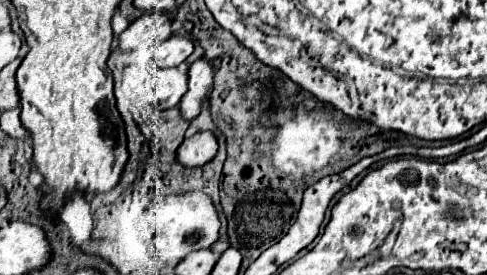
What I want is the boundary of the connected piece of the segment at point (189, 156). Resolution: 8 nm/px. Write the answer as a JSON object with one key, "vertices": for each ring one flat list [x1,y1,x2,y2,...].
{"vertices":[[198,132,192,138,186,138,178,152,176,152,176,162,182,168,200,168,208,164,218,150,218,142,212,132]]}

